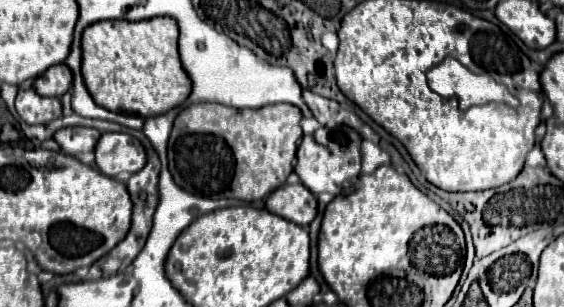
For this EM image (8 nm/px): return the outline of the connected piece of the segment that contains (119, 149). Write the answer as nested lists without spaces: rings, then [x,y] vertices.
[[[102,134],[94,148],[94,154],[98,170],[110,178],[122,172],[134,174],[146,164],[146,152],[142,144],[128,134]]]

